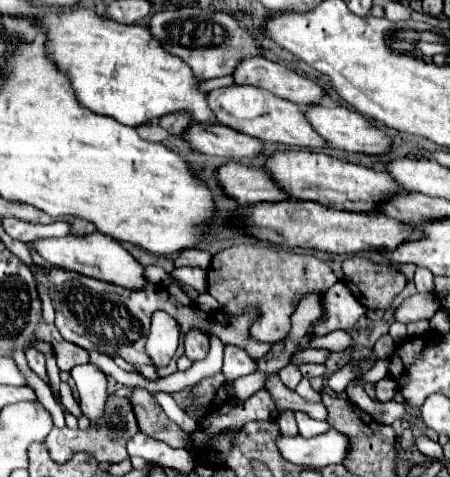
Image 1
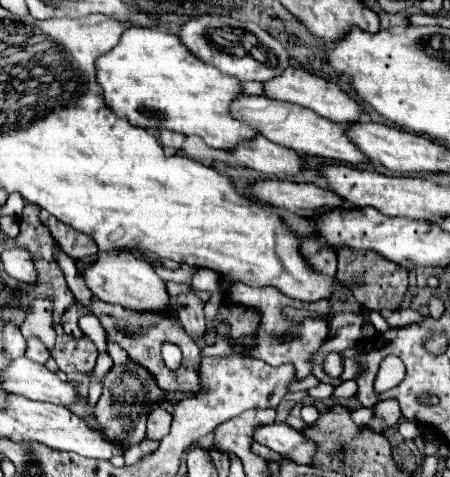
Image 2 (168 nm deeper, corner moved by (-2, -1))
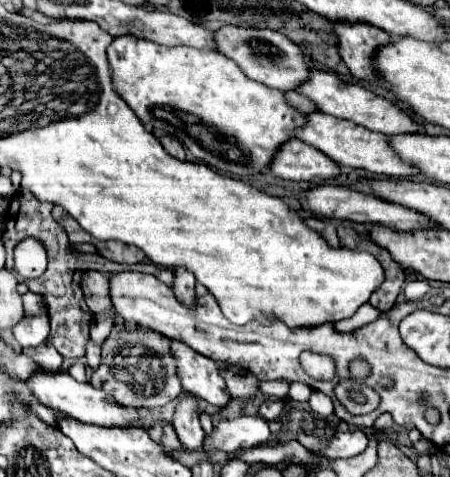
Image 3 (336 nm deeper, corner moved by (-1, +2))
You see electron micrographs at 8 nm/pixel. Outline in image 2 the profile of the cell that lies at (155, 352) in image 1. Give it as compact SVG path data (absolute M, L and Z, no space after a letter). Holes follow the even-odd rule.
M163 344L161 354L163 354L163 362L169 368L179 368L179 364L181 364L181 352L179 352L179 348L175 344Z

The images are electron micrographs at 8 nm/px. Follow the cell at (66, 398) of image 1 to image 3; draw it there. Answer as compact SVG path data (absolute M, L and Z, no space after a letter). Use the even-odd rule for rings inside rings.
M44 343L44 345L38 345L38 347L34 347L34 349L24 349L22 351L26 357L30 357L32 361L36 361L42 369L46 369L46 371L60 371L62 369L62 361L64 361L64 357L52 347L52 345L48 345L48 343Z

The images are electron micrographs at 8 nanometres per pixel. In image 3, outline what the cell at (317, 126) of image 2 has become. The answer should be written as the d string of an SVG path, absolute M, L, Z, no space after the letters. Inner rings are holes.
M314 111L314 113L306 113L306 125L296 127L294 129L294 137L318 147L318 151L322 151L326 157L330 157L334 163L338 165L346 165L346 167L360 167L366 169L370 173L378 173L378 175L386 175L386 177L410 177L416 175L416 171L412 167L406 167L404 161L400 161L396 157L394 151L390 151L390 145L386 141L386 137L382 133L374 133L368 131L364 127L358 127L350 121L340 121L332 115L326 115L322 111Z

